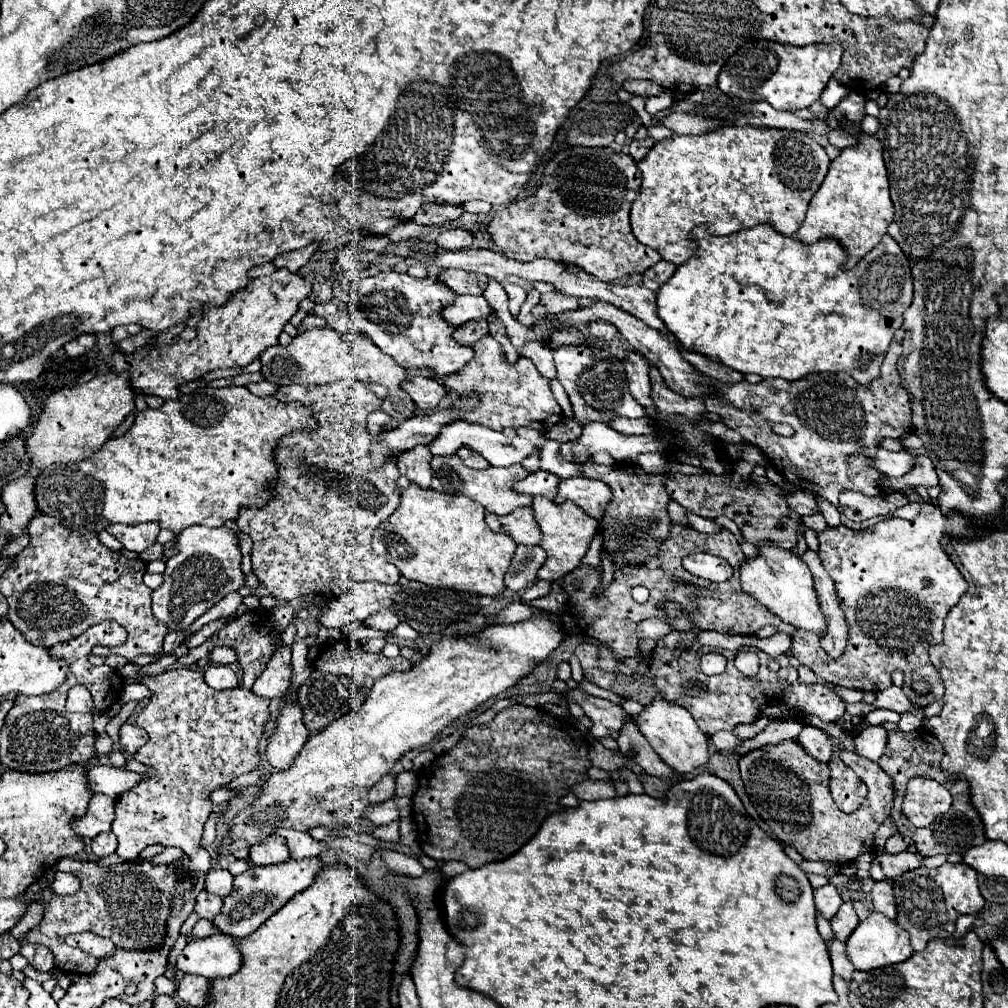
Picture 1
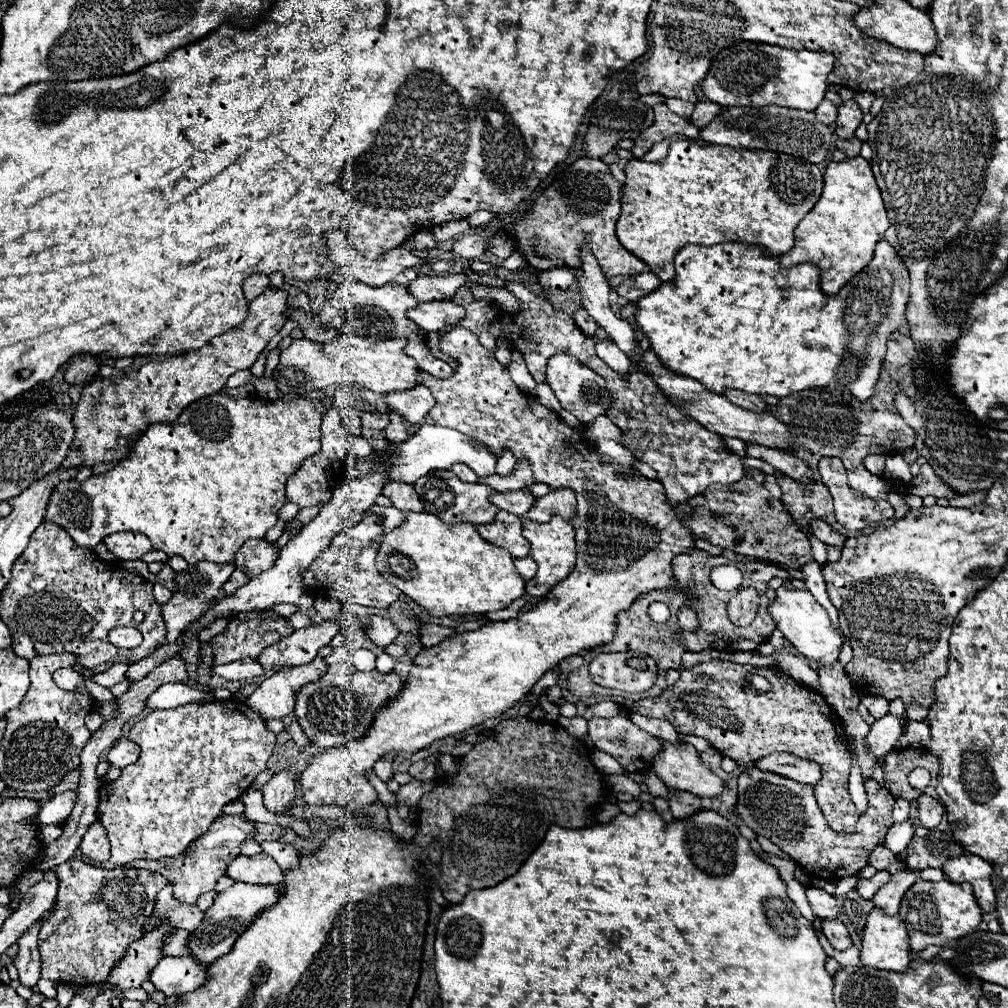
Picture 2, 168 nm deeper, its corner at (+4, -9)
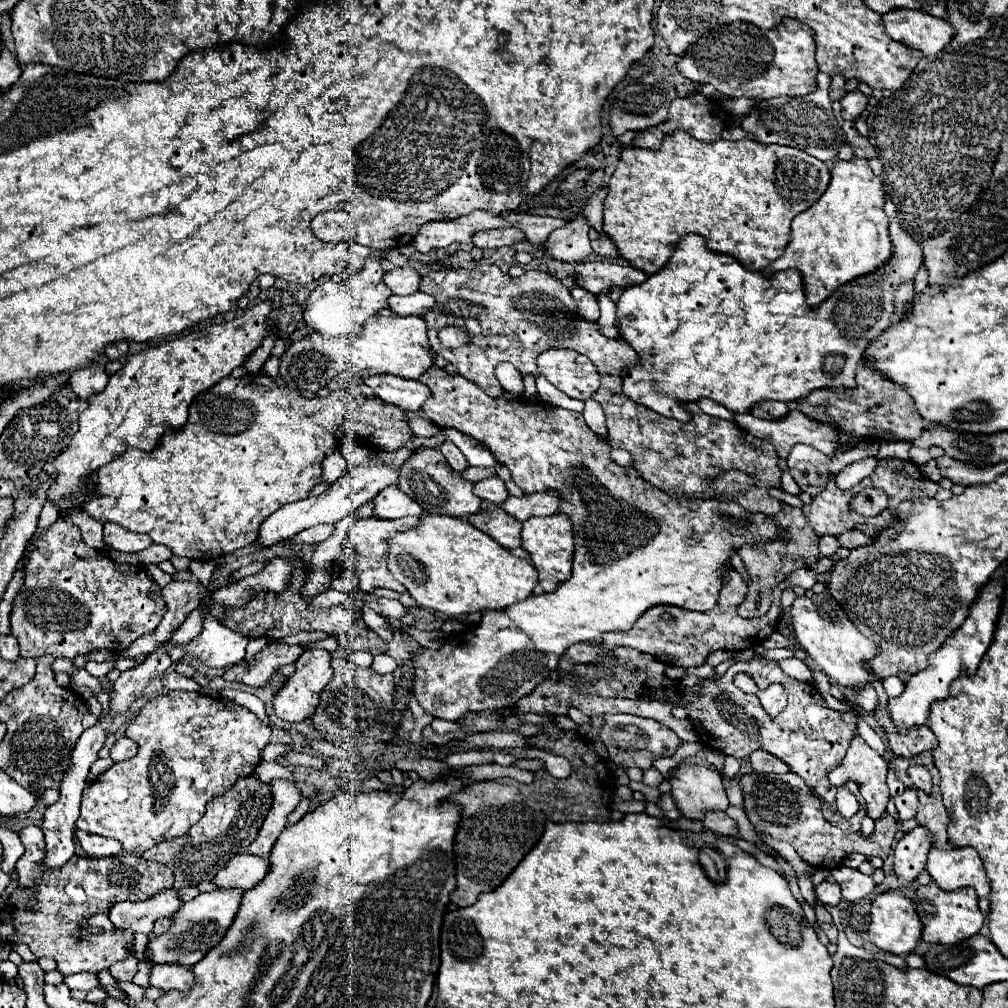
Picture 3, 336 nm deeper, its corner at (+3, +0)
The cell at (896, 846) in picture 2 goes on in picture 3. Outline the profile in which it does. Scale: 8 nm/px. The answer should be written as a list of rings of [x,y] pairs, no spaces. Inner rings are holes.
[[[906,788],[904,794],[894,798],[894,802],[896,802],[896,810],[898,810],[898,822],[904,822],[904,820],[910,820],[916,816],[916,810],[918,810],[916,790]]]

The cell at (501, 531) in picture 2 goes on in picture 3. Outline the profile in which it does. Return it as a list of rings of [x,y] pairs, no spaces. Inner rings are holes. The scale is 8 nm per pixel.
[[[482,502],[480,512],[474,516],[468,516],[468,522],[472,526],[476,526],[478,530],[486,532],[488,536],[492,536],[498,544],[502,544],[508,550],[522,546],[522,538],[520,538],[522,522],[518,522],[514,516],[510,516],[506,510],[502,510],[498,504]]]

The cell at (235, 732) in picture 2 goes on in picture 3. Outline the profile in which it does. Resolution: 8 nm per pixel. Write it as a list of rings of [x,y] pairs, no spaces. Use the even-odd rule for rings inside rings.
[[[166,692],[166,696],[156,696],[126,728],[126,736],[140,744],[138,754],[132,760],[114,764],[86,788],[76,828],[116,838],[132,854],[142,854],[164,840],[186,836],[190,826],[204,816],[206,804],[212,798],[226,794],[240,778],[256,770],[260,752],[270,742],[270,734],[272,730],[256,714],[236,702],[194,692]]]

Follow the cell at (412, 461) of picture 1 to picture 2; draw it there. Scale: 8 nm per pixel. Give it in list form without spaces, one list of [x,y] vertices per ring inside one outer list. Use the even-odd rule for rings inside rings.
[[[387,483],[383,487],[383,495],[391,499],[393,507],[397,507],[399,511],[407,513],[407,511],[423,511],[423,503],[417,497],[413,485],[405,485],[405,483]]]

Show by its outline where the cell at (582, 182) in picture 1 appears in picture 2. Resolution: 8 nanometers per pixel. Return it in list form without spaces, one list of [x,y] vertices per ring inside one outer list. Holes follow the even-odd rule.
[[[581,157],[539,195],[527,217],[505,229],[505,235],[515,239],[517,251],[539,271],[553,267],[577,267],[579,247],[587,245],[597,257],[607,279],[615,275],[629,277],[645,273],[649,271],[649,265],[631,255],[615,235],[615,223],[621,211],[621,187],[623,185],[611,177],[607,163],[601,159]]]

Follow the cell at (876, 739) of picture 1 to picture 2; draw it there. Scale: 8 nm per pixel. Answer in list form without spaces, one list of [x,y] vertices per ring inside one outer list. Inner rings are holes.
[[[887,713],[885,717],[877,719],[869,731],[869,737],[867,737],[867,745],[869,749],[877,755],[877,757],[883,757],[885,753],[893,751],[897,741],[901,739],[901,735],[905,733],[905,725],[907,725],[907,719],[903,717],[895,717],[893,713]]]

